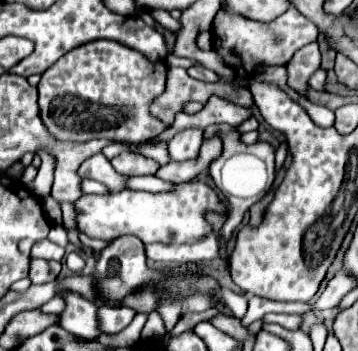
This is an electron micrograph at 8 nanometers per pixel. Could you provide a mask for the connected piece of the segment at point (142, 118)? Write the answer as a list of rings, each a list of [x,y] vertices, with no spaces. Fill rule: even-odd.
[[[94,40],[82,44],[80,48],[74,48],[68,54],[64,54],[54,66],[50,66],[42,74],[42,80],[38,84],[40,106],[42,106],[40,116],[48,132],[58,140],[74,140],[74,142],[86,142],[92,138],[126,140],[126,142],[152,140],[170,128],[170,124],[160,122],[150,114],[150,104],[154,102],[154,98],[158,98],[164,92],[166,72],[168,66],[164,60],[154,64],[144,54],[126,48],[122,44],[116,44],[112,40]]]

